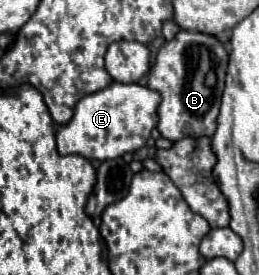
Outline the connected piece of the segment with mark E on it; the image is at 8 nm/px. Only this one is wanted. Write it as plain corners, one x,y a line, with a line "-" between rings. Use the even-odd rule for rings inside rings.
113,82
111,86
81,98
75,106
75,114
67,126
57,128
59,152
81,154
87,160
113,160
127,152
137,152
145,146
151,136
153,126
157,126
157,106
161,96
157,90
151,90
143,84
121,84

